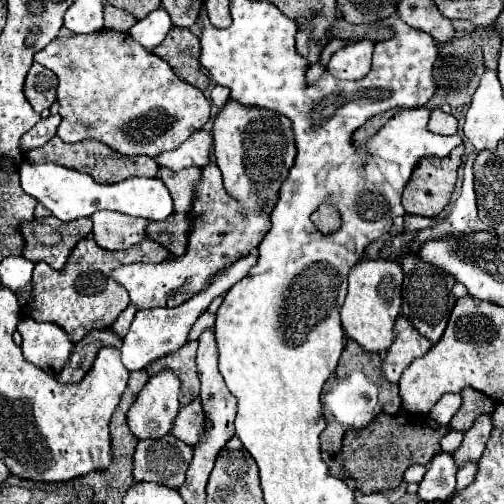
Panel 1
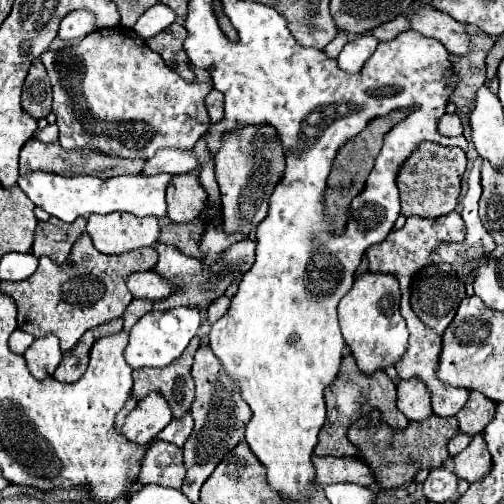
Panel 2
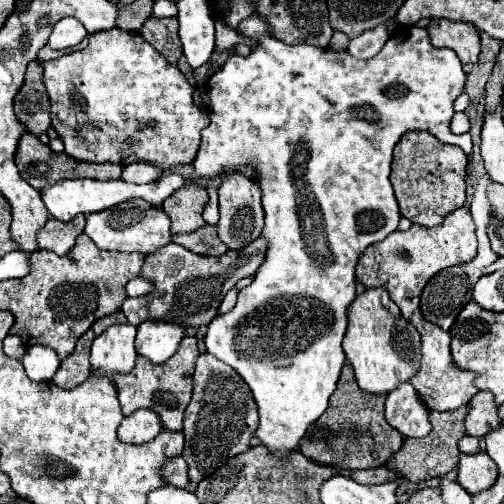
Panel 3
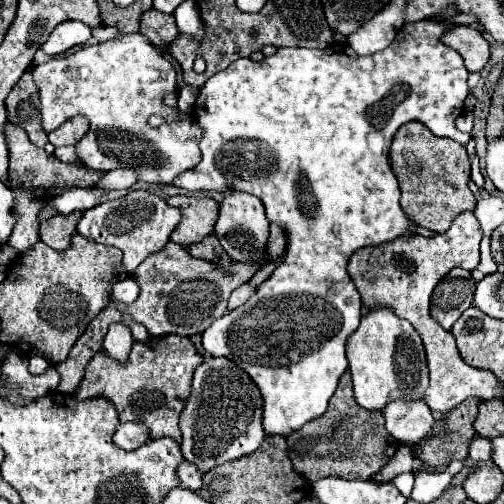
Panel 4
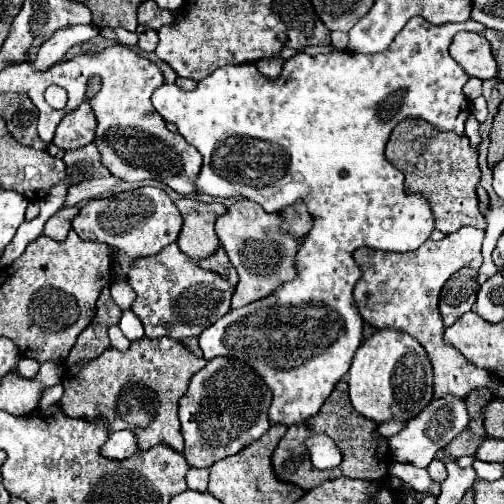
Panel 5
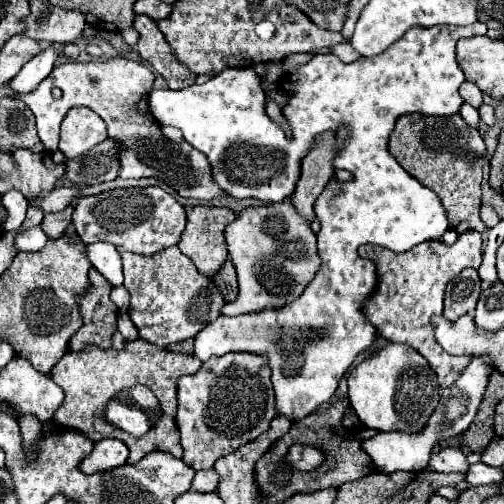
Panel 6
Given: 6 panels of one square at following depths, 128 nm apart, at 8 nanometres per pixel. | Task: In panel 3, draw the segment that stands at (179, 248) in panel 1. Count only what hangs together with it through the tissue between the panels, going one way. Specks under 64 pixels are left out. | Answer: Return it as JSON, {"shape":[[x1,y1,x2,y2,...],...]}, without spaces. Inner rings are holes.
{"shape":[[204,226,196,232,174,236,174,242,184,246,186,250,190,250,194,254,204,254,204,256,222,256,228,250,220,242,220,238,216,234,216,226]]}

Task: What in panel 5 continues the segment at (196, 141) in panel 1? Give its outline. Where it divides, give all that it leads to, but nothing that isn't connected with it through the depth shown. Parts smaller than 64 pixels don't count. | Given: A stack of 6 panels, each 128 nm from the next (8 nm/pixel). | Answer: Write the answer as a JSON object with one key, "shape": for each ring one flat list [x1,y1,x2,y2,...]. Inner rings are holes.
{"shape":[[108,176,108,178,92,178,92,180,84,180,84,182,80,182,80,184,72,184,72,186,68,188,64,206,76,206,76,204,80,204,80,202,98,198,100,194,108,192,116,182,118,182,116,176]]}

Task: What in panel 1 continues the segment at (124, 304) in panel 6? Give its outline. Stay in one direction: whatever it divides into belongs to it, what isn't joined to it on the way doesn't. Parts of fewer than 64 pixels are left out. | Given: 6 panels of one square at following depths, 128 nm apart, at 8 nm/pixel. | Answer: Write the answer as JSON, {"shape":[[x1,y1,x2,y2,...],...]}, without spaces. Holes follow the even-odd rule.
{"shape":[[208,164,202,168,202,180,196,184,196,192,198,196,192,210,188,212,192,230,184,256,176,260,164,260,160,264,130,264,112,272,112,278,128,290,132,304,136,304,140,310,158,306,176,308,184,304,188,298,206,288,208,278,228,268,240,256,246,256,254,248,258,248,270,228,270,216,266,208,248,216,240,214,240,204,226,194,216,164]]}

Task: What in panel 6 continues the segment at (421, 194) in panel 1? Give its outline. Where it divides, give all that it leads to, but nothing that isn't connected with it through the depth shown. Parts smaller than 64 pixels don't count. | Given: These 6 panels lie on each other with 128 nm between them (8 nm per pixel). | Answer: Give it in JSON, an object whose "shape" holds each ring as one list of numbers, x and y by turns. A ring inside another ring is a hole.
{"shape":[[406,114,400,116,396,128,390,134,390,154,402,164,410,176,420,180,420,184,438,192,442,200,448,220,452,226,460,222,468,222,472,230,482,232,486,226,480,220,480,182,482,182,482,160,486,156,486,144,476,128,470,128,460,114,448,118,424,116,424,114],[430,136,434,136,434,144,430,144],[438,148,466,148,468,152,462,156,454,156,450,150]]}

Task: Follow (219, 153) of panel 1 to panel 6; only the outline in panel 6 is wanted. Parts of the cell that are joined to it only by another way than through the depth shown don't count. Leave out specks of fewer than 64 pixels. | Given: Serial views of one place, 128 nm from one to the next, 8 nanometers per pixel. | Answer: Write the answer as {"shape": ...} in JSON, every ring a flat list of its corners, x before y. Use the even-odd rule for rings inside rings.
{"shape":[[290,198,280,204,250,206,228,228,226,244,238,272,240,294,236,302,224,304,220,314,238,316,264,308,284,308,294,302,320,270,316,236,308,220,292,206]]}

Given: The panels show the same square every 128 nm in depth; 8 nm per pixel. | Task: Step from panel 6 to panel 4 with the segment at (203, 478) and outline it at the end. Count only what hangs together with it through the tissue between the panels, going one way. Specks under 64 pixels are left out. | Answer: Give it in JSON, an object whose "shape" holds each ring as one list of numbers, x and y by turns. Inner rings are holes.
{"shape":[[184,462,178,468,178,476,180,476,180,482,184,488,188,488,188,490,200,490,202,488,202,472,194,464]]}

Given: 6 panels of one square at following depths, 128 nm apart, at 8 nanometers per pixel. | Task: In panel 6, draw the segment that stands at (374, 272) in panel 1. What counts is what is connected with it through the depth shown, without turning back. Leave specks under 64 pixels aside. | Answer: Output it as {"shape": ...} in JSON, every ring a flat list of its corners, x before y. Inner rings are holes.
{"shape":[[392,342,356,366,348,378,348,386,348,398,360,422,378,432,420,432,440,400,440,386,428,362,414,348]]}

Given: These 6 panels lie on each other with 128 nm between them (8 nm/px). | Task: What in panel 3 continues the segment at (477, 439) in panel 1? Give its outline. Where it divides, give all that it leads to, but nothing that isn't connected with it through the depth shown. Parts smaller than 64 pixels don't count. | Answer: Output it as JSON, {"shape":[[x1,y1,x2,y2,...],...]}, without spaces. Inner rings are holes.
{"shape":[[486,450,478,452,476,456,460,454,458,464,458,482,468,494,476,494,488,490,498,478,498,468,494,460,486,454]]}

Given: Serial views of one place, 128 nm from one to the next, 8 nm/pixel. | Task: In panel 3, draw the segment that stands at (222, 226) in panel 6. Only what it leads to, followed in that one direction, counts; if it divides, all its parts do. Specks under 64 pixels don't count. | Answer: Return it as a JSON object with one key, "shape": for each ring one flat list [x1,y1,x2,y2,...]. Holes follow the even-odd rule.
{"shape":[[186,184,176,190,162,202,164,212,168,212,172,220,172,234,186,234,206,226,202,218,202,210,208,202,208,194,198,184]]}

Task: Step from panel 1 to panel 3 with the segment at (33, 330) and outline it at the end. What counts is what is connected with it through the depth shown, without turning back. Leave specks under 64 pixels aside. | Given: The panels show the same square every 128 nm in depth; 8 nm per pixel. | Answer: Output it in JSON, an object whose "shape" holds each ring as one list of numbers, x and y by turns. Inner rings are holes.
{"shape":[[32,346,26,350,22,364,24,364,24,370,26,370,30,380,50,382,52,376,56,374,58,366,60,366,60,360,58,360,56,352,50,352,50,348]]}

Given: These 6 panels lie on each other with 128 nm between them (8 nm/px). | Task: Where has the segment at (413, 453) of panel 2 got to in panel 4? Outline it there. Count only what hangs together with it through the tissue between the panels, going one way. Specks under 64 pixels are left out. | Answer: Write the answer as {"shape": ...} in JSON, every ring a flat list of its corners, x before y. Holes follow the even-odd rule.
{"shape":[[466,398,460,406,450,410,448,414,448,432,440,440,428,440,420,452,420,460,434,468,442,470,452,460,466,460,470,442,476,436,474,420,478,416,478,404,476,398]]}

